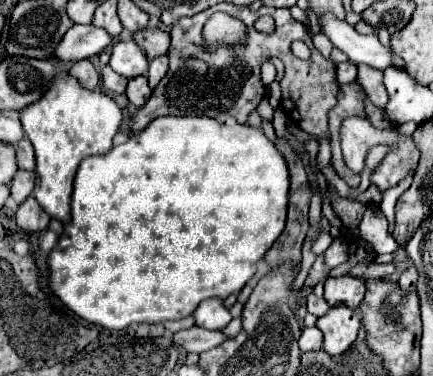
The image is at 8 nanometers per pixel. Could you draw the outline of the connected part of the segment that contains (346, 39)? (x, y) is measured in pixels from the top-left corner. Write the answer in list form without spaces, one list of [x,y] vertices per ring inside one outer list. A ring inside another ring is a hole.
[[[323,16],[321,32],[327,34],[333,46],[345,52],[353,64],[363,62],[377,70],[393,66],[393,54],[379,42],[377,34],[361,36],[351,24],[347,24],[345,20],[335,20],[335,16]]]

